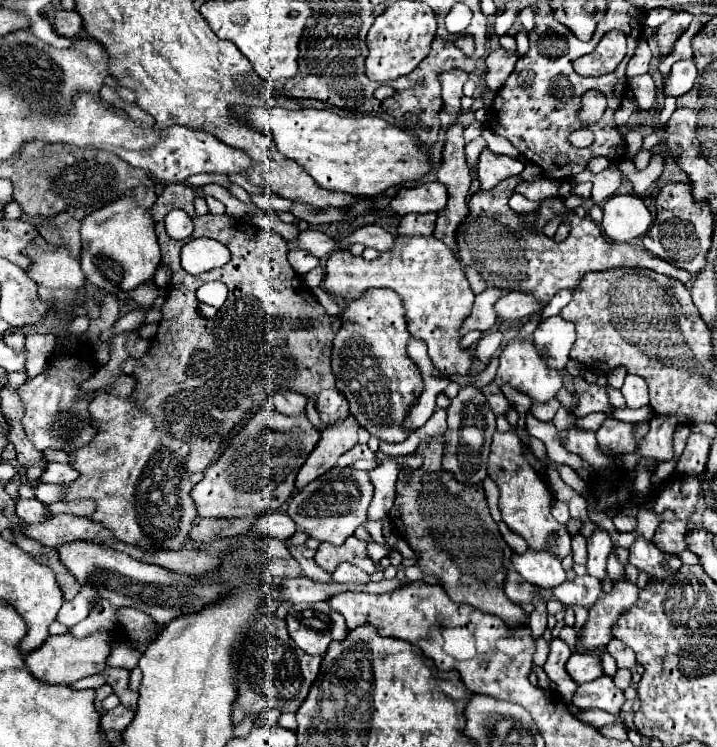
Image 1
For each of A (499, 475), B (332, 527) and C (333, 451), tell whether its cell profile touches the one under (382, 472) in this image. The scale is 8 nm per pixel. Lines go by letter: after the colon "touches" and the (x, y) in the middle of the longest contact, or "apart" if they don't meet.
A: apart
B: touches (372, 496)
C: apart

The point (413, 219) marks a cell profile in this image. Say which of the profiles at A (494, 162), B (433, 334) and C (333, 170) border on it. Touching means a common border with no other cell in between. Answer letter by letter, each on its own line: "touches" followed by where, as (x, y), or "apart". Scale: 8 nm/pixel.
A: apart
B: touches (413, 235)
C: apart

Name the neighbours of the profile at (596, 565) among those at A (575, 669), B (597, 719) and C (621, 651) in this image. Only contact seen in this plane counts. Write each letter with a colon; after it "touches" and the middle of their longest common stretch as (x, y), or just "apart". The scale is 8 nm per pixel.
A: apart
B: apart
C: apart

